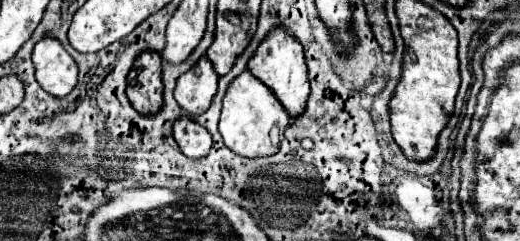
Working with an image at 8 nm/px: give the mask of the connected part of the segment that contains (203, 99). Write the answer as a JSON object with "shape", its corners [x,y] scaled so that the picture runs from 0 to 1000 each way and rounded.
{"shape":[[[383,245],[383,261],[344,320],[337,361],[340,427],[367,477],[387,477],[402,452],[406,411],[417,386],[417,311],[402,278],[402,245]]]}

